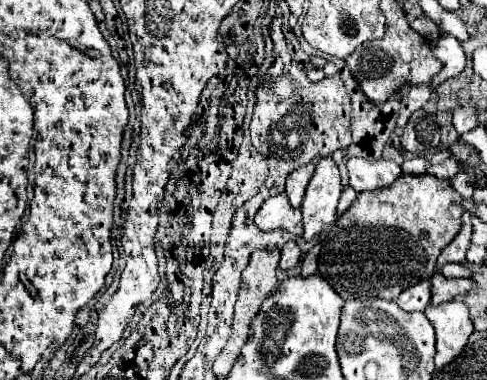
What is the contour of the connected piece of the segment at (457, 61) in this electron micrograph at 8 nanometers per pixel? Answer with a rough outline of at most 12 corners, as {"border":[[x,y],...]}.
{"border":[[440,37],[434,55],[444,63],[432,77],[436,89],[448,77],[460,75],[466,57],[456,37]]}

